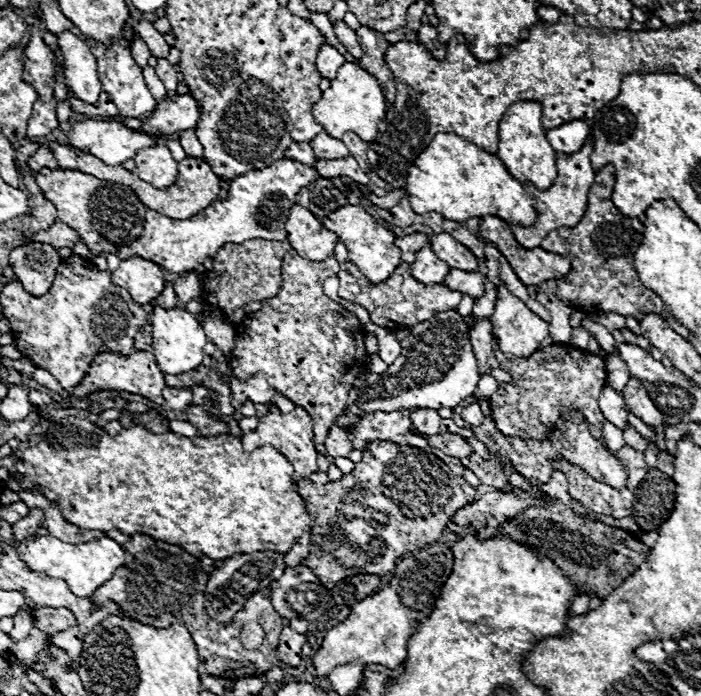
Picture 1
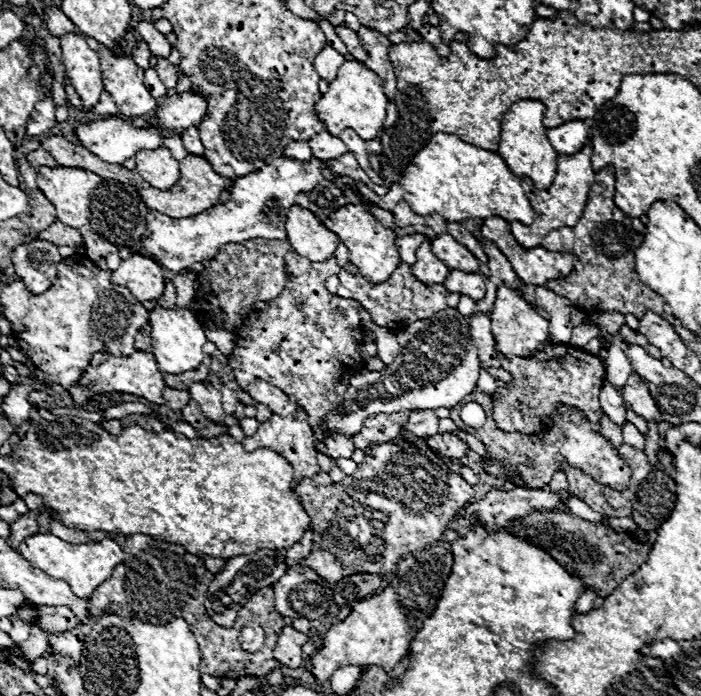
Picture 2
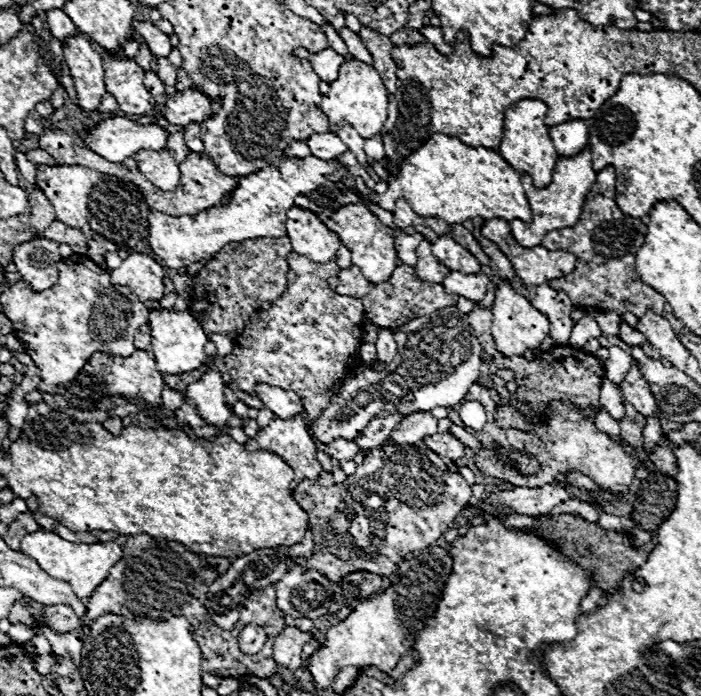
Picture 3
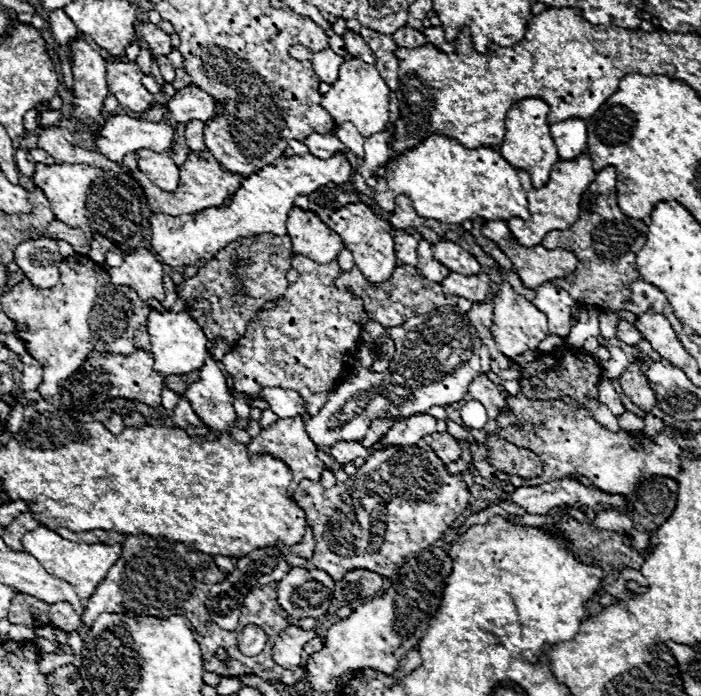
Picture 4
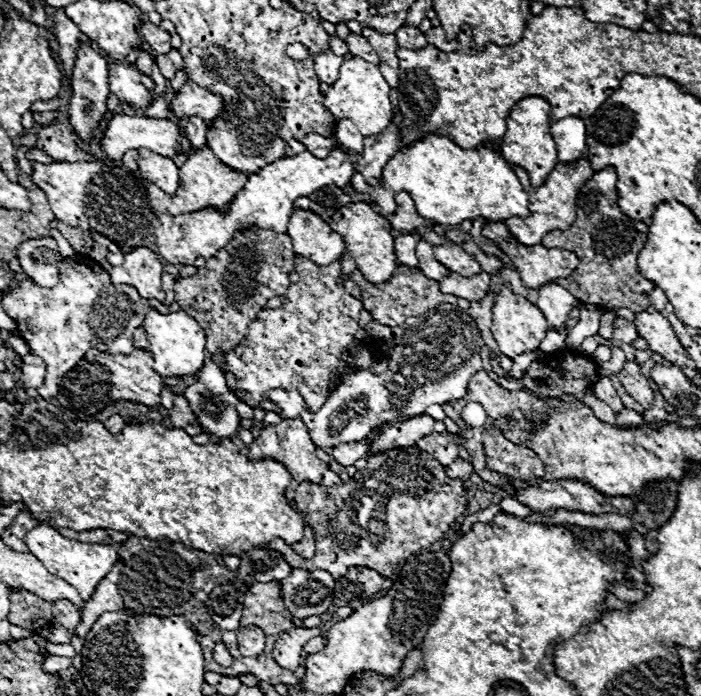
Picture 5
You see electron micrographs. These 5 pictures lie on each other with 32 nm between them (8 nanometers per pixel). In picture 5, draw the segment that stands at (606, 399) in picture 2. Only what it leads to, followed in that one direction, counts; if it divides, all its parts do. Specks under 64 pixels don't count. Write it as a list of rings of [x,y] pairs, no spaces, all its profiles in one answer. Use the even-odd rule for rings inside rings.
[[[600,374],[598,380],[596,380],[596,384],[592,388],[594,388],[596,396],[600,400],[604,400],[614,412],[618,412],[622,408],[622,402],[620,402],[620,398],[618,398],[618,394],[616,394],[616,390],[614,390],[614,386],[612,386],[612,382],[610,382],[608,376],[602,376]]]

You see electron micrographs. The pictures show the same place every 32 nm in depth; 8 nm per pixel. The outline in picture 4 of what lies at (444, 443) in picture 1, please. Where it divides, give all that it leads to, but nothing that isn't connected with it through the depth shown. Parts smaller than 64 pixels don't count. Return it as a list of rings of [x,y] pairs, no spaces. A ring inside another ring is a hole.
[[[434,432],[432,436],[424,436],[424,440],[420,440],[418,446],[424,448],[424,450],[426,448],[432,450],[444,464],[456,462],[460,458],[460,452],[462,452],[456,438],[452,438],[448,432],[444,432],[444,434]]]

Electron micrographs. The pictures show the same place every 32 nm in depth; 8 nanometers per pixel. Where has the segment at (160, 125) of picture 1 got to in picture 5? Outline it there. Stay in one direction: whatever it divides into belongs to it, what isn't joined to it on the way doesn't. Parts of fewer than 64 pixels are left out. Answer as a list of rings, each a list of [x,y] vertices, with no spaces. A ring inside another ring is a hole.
[[[188,80],[176,98],[170,102],[170,110],[176,118],[188,118],[192,114],[202,116],[204,120],[212,120],[224,112],[224,100],[206,88],[198,86],[196,82]]]

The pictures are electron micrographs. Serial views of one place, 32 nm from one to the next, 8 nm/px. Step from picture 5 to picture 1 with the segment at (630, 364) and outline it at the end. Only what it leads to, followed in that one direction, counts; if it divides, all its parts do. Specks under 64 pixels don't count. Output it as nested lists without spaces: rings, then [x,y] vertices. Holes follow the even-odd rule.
[[[636,378],[628,380],[626,388],[622,390],[622,396],[624,396],[624,402],[626,402],[628,410],[634,412],[638,418],[642,418],[648,426],[660,426],[664,422],[662,412],[654,406],[646,388]]]

